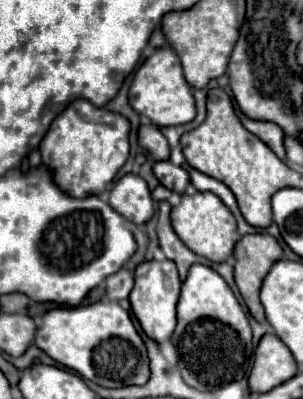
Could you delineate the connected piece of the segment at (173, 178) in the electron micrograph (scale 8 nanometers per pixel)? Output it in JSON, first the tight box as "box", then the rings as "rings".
{"box":[154,160,190,194],"rings":[[[162,160],[162,162],[156,162],[154,164],[154,176],[160,180],[162,186],[182,194],[184,188],[188,186],[190,182],[190,176],[184,168],[180,166],[174,166],[170,160]]]}

